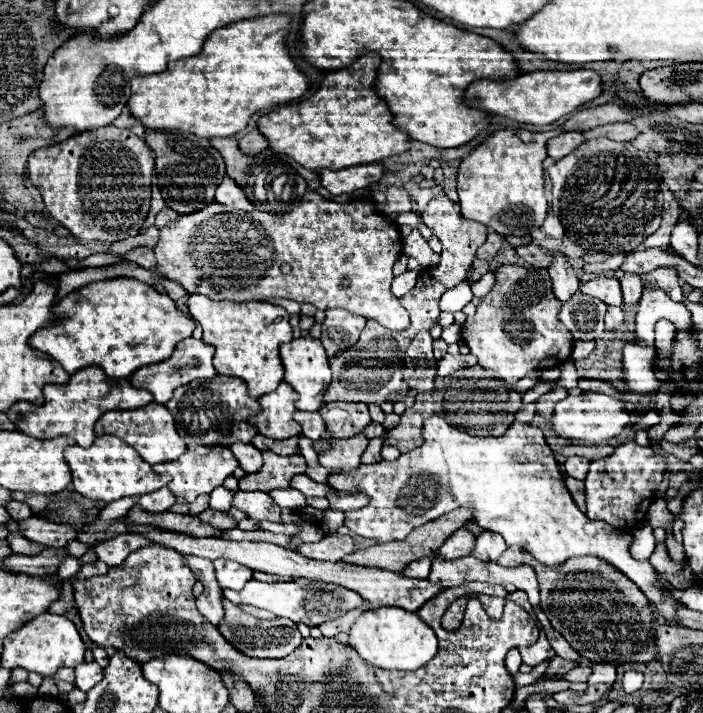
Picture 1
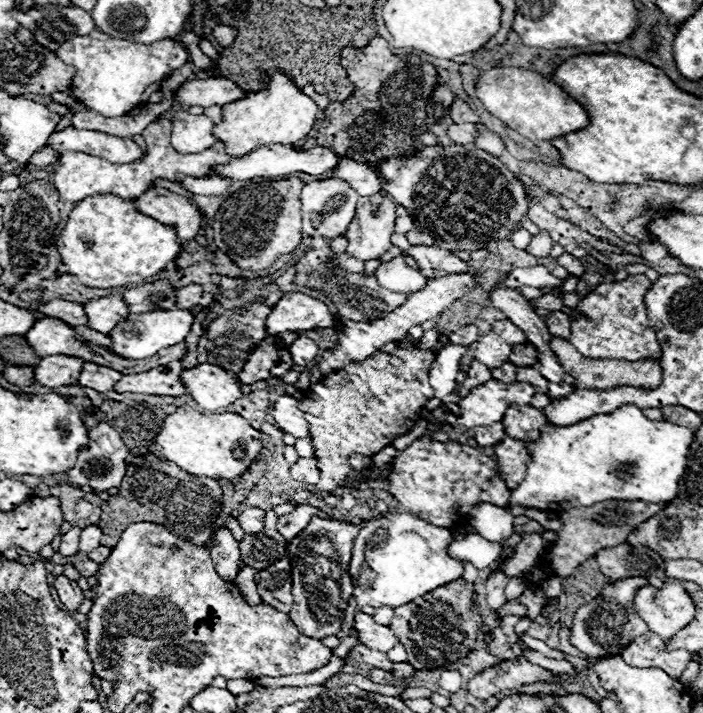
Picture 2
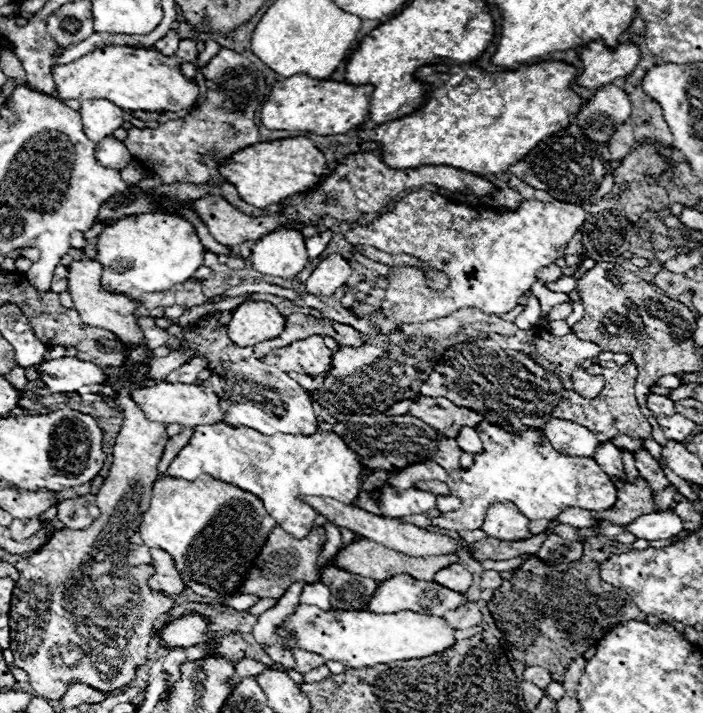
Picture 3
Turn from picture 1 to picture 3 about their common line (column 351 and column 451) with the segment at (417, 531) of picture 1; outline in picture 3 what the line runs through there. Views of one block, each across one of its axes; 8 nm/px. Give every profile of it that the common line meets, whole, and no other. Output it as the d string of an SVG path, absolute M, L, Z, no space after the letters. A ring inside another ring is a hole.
M360 538L358 542L352 542L350 546L342 548L336 558L334 558L334 564L342 570L348 570L352 574L360 574L364 578L372 578L376 582L384 582L392 576L400 576L400 574L408 574L416 580L426 580L426 582L432 582L434 580L434 574L438 570L442 570L444 566L450 566L458 562L458 556L456 554L444 554L444 556L432 556L432 558L414 558L414 556L406 556L406 554L400 554L400 552L394 552L394 550L388 550L376 542L368 542L366 538Z

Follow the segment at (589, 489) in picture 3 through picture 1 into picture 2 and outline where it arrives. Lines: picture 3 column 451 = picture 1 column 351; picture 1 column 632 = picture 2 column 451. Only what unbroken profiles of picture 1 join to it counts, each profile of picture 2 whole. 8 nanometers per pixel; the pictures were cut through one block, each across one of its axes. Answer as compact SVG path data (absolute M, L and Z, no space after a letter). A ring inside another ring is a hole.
M410 514L382 518L376 526L370 526L368 522L370 520L362 524L362 530L354 540L350 560L350 578L354 582L354 598L358 606L398 608L462 576L462 564L446 554L452 540L448 528L432 526ZM360 540L370 540L370 544L360 544Z

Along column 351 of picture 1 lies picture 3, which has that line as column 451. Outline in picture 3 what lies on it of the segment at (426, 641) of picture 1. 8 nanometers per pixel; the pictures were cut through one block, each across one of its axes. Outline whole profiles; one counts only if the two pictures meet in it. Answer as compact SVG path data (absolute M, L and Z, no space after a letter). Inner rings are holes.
M298 604L294 614L288 616L278 628L278 638L282 646L292 650L308 650L320 654L324 660L340 662L348 668L370 668L376 664L388 664L396 660L424 658L452 646L454 630L444 622L444 618L424 616L412 610L402 610L394 614L374 614L366 610L320 610L318 606Z

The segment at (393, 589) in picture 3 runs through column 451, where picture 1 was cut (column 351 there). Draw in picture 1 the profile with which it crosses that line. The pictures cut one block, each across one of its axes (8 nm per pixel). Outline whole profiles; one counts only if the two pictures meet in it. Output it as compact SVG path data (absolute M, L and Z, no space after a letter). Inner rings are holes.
M250 580L240 592L224 590L224 596L234 604L258 606L268 612L274 612L278 618L288 618L296 624L302 622L308 626L318 626L320 622L336 620L340 618L340 614L366 604L366 600L360 594L356 594L354 590L346 590L342 586L336 586L332 590L304 590L294 582L260 582L260 580Z

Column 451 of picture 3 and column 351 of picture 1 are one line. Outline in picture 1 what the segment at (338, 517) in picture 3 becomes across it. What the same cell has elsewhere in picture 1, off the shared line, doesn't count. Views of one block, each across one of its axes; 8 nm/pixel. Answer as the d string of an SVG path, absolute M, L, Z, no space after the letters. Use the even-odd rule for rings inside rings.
M328 534L320 542L308 542L300 544L298 552L312 560L328 560L328 562L340 562L344 556L354 552L354 542L350 536L342 534Z

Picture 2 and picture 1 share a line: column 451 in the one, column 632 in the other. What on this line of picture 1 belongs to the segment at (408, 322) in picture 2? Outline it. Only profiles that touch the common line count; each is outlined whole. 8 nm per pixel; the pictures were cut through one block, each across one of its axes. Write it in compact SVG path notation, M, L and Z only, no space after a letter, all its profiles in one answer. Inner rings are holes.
M624 274L620 278L622 284L622 294L624 294L624 304L638 304L640 296L642 296L642 280L638 274Z

